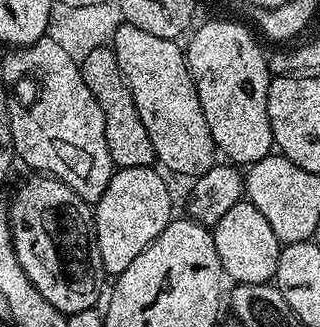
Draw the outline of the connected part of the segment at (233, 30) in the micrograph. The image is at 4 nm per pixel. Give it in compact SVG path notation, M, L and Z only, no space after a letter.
M201 22L185 42L187 67L195 81L201 112L205 112L205 124L209 124L216 151L222 157L224 154L228 163L246 168L272 153L275 146L267 107L273 77L267 68L268 55L263 54L254 36L239 22Z

